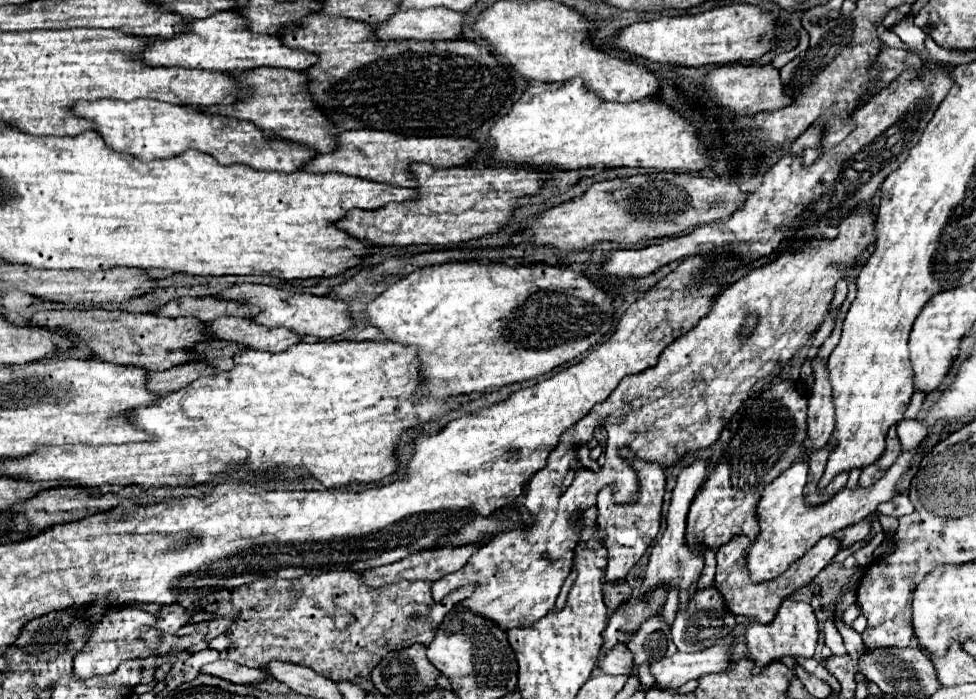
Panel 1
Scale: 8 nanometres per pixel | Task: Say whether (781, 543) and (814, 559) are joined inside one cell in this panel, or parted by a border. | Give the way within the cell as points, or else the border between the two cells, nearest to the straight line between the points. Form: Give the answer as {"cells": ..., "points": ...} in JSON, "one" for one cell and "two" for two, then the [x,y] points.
{"cells":"two","points":[[768,581],[779,577],[784,571],[787,571],[794,561],[801,559],[822,537],[833,535]]}

